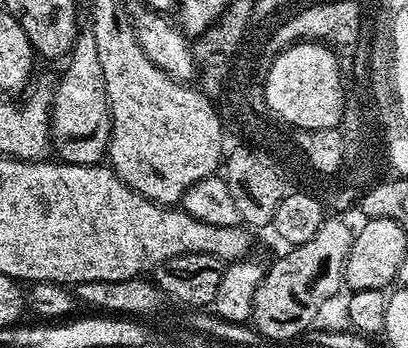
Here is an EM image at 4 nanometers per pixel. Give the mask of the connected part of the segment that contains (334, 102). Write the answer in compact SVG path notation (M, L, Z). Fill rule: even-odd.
M320 42L290 44L279 53L264 80L263 104L290 128L336 128L347 112L347 93L341 82L343 69L331 48Z

